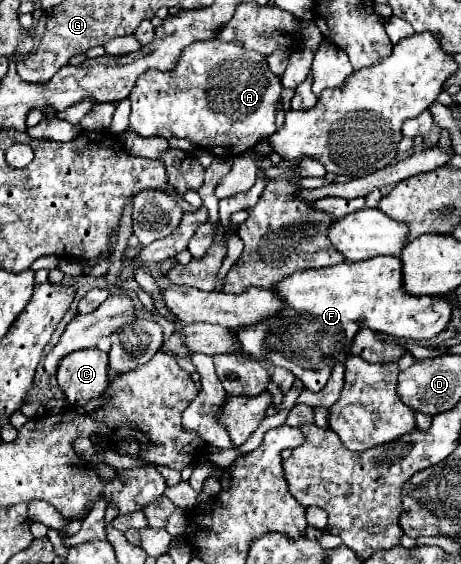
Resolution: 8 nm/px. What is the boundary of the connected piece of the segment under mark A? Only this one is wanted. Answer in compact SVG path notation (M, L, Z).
M211 39L207 43L191 43L179 57L177 65L169 73L147 71L137 79L135 89L129 95L131 101L131 131L141 137L181 137L207 149L215 157L233 159L253 149L261 139L267 139L277 131L275 115L281 101L281 77L269 71L263 55L255 51L243 51L239 43L221 43Z

